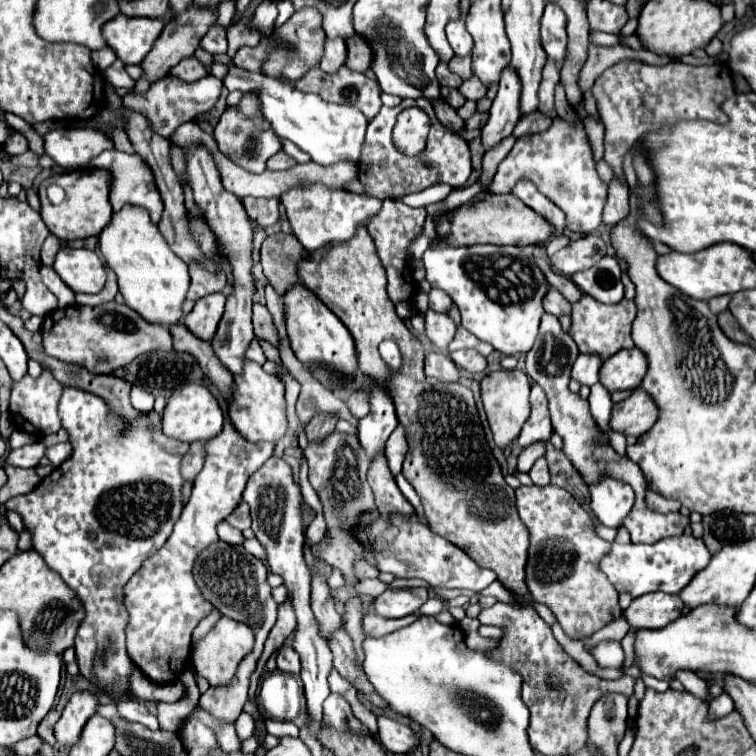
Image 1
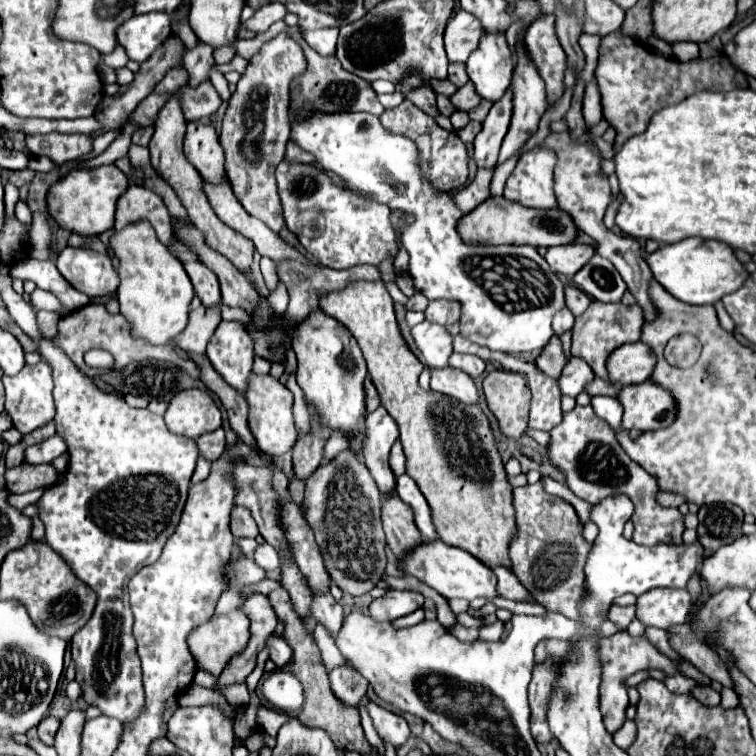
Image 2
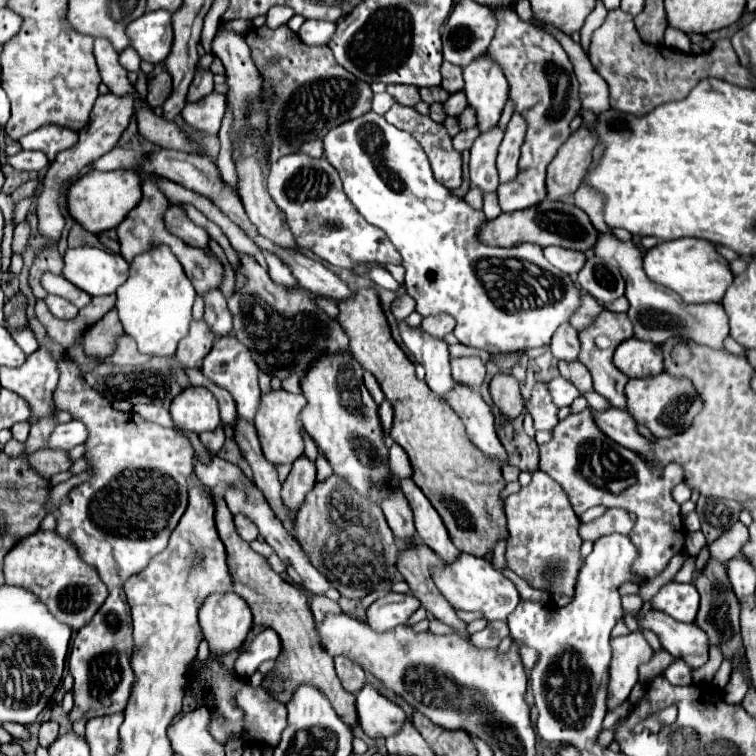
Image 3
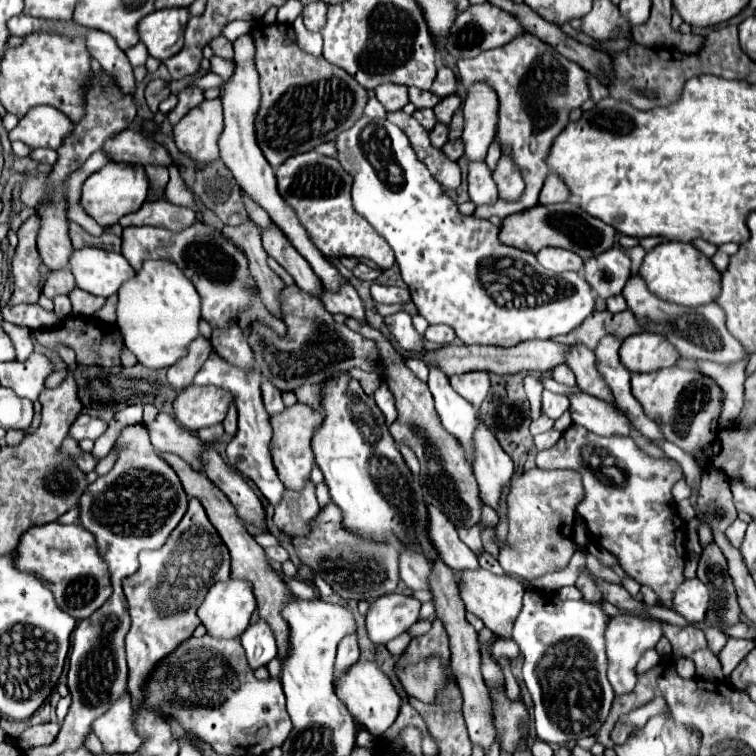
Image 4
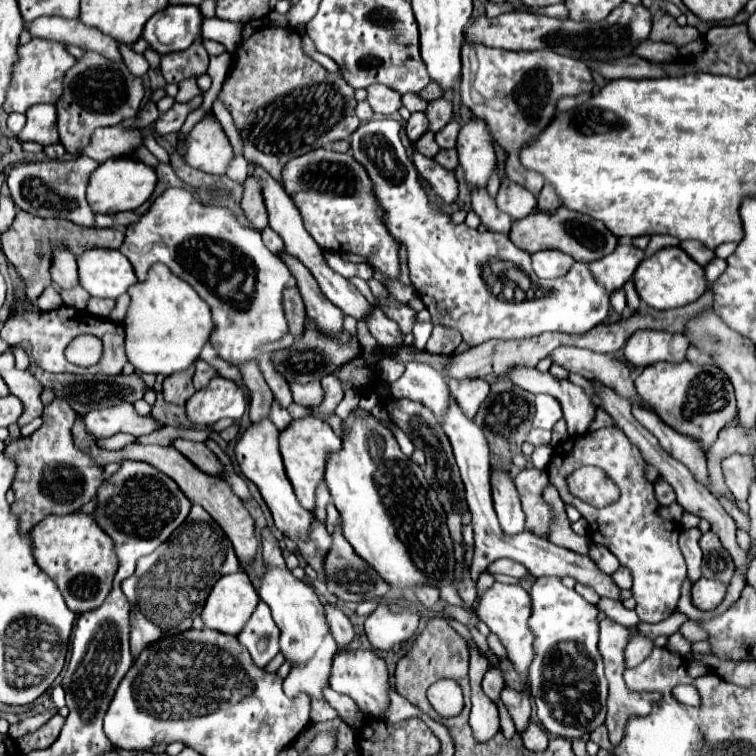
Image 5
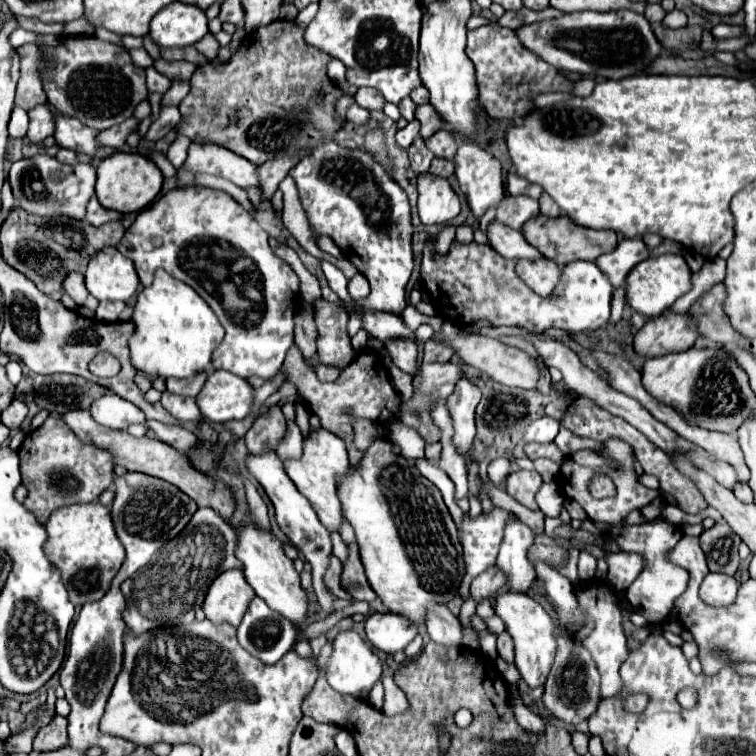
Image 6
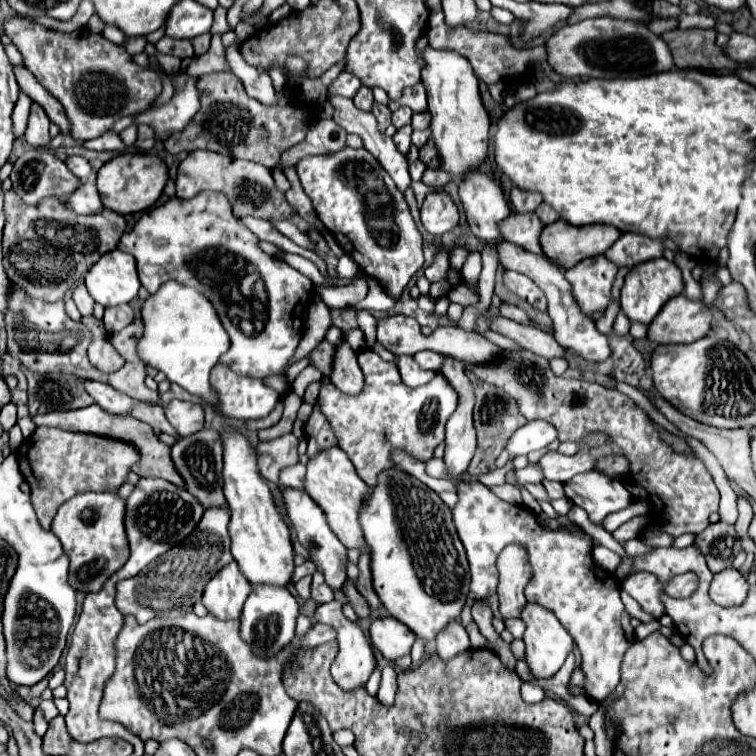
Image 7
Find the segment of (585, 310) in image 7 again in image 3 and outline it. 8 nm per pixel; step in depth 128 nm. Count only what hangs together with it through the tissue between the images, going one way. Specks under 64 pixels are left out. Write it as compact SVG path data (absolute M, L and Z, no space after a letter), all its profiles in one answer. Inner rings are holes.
M368 112L364 116L358 116L354 120L348 120L348 122L340 124L338 128L332 128L322 138L322 144L324 144L324 158L338 170L338 174L342 178L342 184L344 184L344 192L350 198L350 202L356 206L356 210L370 224L382 228L388 234L390 242L396 246L396 250L402 254L402 266L406 268L406 292L416 300L416 312L420 312L422 316L436 316L440 312L448 312L450 316L454 316L454 320L456 320L454 334L460 340L460 344L472 346L472 348L480 348L480 350L486 350L490 354L506 354L506 352L514 352L514 350L542 348L542 346L548 346L550 344L550 338L556 332L556 328L560 324L568 322L570 316L576 312L576 308L580 306L580 292L576 290L572 278L568 274L560 272L558 268L554 268L550 262L546 262L546 258L542 254L542 248L538 248L534 244L518 244L518 246L512 246L512 248L492 248L492 246L482 244L478 240L478 230L480 230L480 224L486 220L484 212L470 208L462 198L454 196L448 188L444 188L440 182L436 182L434 176L432 176L432 170L430 170L428 158L426 158L422 146L416 142L416 138L412 138L408 132L398 130L396 126L390 126L384 120L384 116L378 116L374 112Z

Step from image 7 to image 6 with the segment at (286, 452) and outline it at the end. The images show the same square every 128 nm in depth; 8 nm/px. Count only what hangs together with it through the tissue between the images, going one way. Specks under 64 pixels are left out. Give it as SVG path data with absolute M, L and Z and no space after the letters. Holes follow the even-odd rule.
M270 406L266 414L258 416L252 424L252 428L246 432L244 440L252 454L260 454L264 448L276 448L280 438L286 432L286 420L280 412L280 406Z

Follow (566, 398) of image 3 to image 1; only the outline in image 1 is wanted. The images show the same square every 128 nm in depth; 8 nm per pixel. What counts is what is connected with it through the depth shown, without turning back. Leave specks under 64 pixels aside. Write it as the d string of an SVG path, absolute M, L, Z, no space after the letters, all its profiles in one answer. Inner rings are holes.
M580 354L572 366L572 378L580 384L592 386L598 382L598 370L602 366L602 358L596 354Z

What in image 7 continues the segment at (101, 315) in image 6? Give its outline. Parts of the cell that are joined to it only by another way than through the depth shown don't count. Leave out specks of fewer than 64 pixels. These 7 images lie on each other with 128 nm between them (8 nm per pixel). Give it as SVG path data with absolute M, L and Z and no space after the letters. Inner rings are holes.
M120 304L120 306L108 306L104 310L104 328L112 334L112 332L118 332L120 328L126 328L134 318L134 312L130 308L130 304Z

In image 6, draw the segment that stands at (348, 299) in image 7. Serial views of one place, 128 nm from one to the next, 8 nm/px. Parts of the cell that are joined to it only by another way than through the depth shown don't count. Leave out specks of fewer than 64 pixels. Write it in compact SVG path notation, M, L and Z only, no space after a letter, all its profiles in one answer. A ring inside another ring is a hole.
M356 274L356 276L350 280L348 290L350 290L350 296L352 296L354 300L362 300L362 298L366 298L366 296L370 294L368 280L364 280L362 274Z

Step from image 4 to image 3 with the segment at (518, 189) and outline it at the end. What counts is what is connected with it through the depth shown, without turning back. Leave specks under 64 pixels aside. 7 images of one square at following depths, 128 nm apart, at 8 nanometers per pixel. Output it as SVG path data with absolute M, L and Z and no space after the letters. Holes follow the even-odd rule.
M514 112L508 128L506 128L506 136L498 148L498 174L500 174L500 182L508 182L516 176L518 172L518 160L520 160L520 148L524 144L524 136L526 136L526 120L522 118L522 114Z

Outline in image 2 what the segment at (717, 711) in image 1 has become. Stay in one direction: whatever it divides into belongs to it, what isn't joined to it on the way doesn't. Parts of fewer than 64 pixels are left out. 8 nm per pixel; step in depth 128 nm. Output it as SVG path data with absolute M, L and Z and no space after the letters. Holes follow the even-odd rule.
M724 688L720 694L722 694L722 702L720 702L722 708L736 708L740 704L740 700L738 700L738 696L736 696L734 690Z

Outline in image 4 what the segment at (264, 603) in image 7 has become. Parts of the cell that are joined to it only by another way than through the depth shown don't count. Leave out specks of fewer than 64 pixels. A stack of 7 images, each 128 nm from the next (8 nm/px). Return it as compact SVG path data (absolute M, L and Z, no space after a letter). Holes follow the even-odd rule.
M254 618L252 624L246 628L246 632L240 636L240 642L246 650L248 666L252 670L268 664L272 658L276 658L278 648L274 640L274 632L264 624L264 620Z

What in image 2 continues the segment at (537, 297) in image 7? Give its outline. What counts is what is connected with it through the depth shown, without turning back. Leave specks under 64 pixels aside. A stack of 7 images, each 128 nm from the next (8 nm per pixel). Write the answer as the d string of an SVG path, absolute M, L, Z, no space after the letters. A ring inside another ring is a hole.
M572 242L572 244L548 248L544 258L554 272L564 274L566 278L572 278L592 258L594 252L596 252L596 248L592 244Z

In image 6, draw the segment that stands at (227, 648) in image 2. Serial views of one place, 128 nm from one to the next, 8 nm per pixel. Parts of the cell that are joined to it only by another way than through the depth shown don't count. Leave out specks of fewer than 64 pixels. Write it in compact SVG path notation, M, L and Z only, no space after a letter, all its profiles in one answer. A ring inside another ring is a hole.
M228 570L212 582L202 608L212 624L228 622L238 626L252 598L254 592L242 570Z

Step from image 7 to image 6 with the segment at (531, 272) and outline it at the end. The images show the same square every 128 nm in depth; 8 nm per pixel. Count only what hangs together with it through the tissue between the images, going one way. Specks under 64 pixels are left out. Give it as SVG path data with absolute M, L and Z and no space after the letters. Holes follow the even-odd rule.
M496 218L488 224L488 242L492 244L492 248L496 248L502 256L508 256L508 258L538 258L540 256L540 252L534 246L530 246L518 230L508 228Z

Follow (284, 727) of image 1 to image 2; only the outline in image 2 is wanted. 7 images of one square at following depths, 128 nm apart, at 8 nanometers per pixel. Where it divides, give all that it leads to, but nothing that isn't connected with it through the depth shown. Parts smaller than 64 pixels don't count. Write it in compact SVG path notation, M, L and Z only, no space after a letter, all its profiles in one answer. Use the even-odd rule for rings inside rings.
M264 706L258 708L258 726L262 726L266 730L266 734L276 736L276 732L280 730L282 724L288 722L288 716L284 716L282 712L272 712Z

